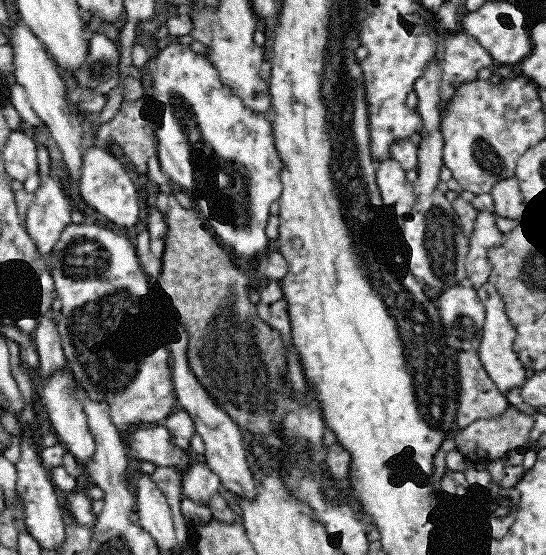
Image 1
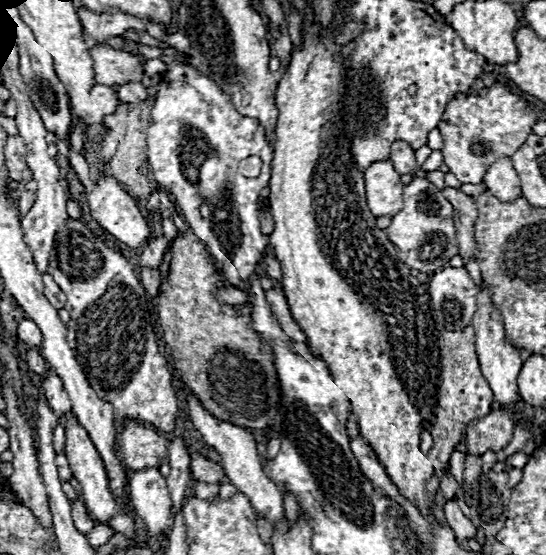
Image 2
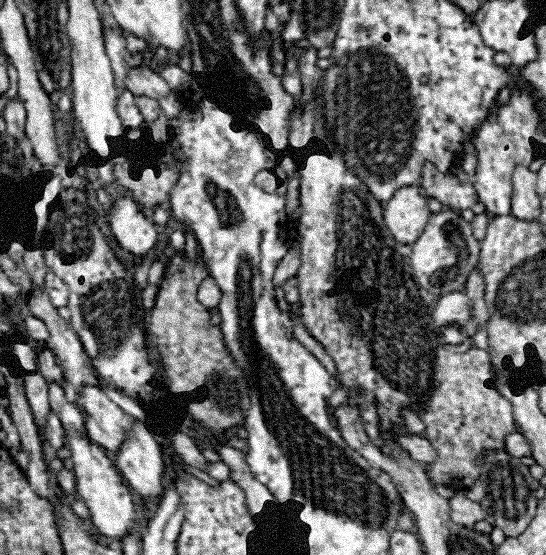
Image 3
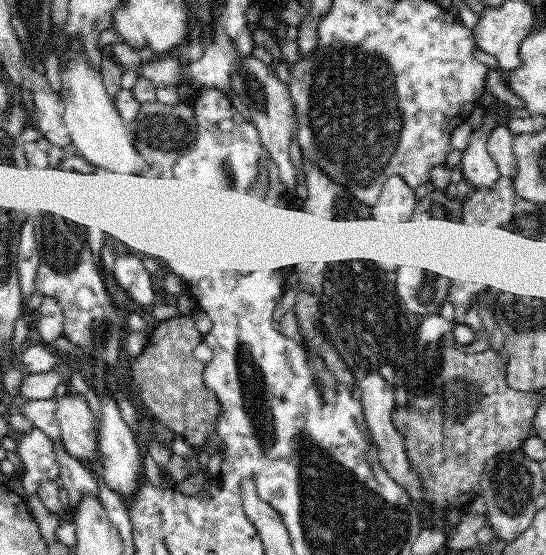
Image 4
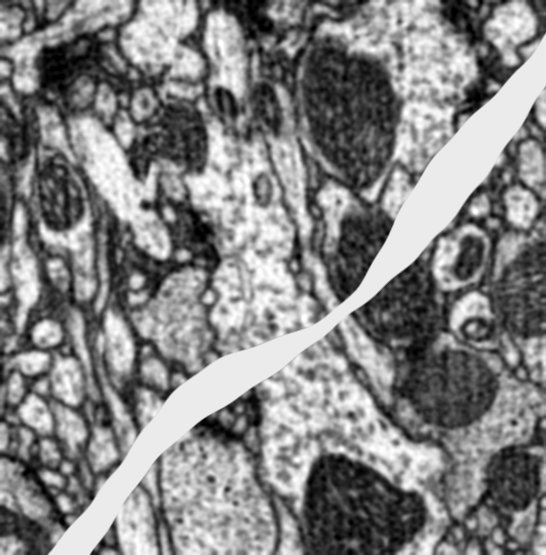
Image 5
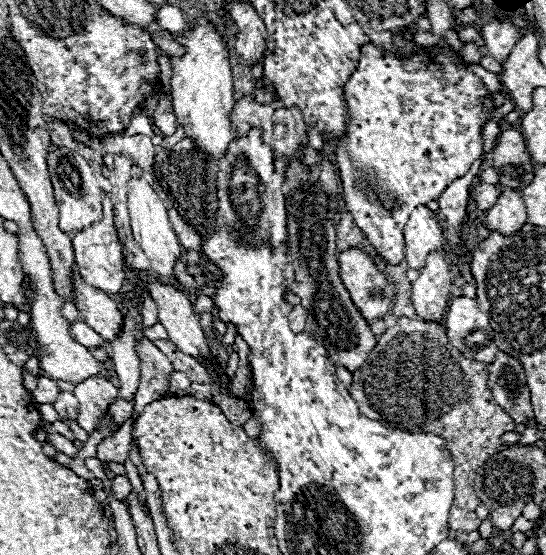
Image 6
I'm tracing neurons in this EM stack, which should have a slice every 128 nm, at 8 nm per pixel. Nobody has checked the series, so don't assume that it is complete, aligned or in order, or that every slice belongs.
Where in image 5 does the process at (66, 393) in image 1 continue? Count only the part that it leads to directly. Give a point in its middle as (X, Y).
(134, 522)

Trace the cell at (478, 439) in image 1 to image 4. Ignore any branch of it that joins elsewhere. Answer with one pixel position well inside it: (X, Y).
(534, 447)

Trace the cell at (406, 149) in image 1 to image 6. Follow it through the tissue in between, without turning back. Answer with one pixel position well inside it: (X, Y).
(485, 195)

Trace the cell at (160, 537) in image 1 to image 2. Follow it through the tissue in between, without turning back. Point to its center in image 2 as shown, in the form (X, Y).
(147, 489)

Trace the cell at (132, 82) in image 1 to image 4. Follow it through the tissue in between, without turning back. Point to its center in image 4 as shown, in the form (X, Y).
(145, 91)

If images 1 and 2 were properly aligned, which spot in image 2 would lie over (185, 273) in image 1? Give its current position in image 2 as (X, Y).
(182, 281)

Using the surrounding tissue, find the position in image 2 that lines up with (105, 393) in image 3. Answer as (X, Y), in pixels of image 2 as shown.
(114, 405)

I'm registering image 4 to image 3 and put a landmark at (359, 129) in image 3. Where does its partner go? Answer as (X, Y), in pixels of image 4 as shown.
(343, 120)

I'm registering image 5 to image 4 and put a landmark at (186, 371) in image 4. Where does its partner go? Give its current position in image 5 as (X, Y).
(189, 308)

